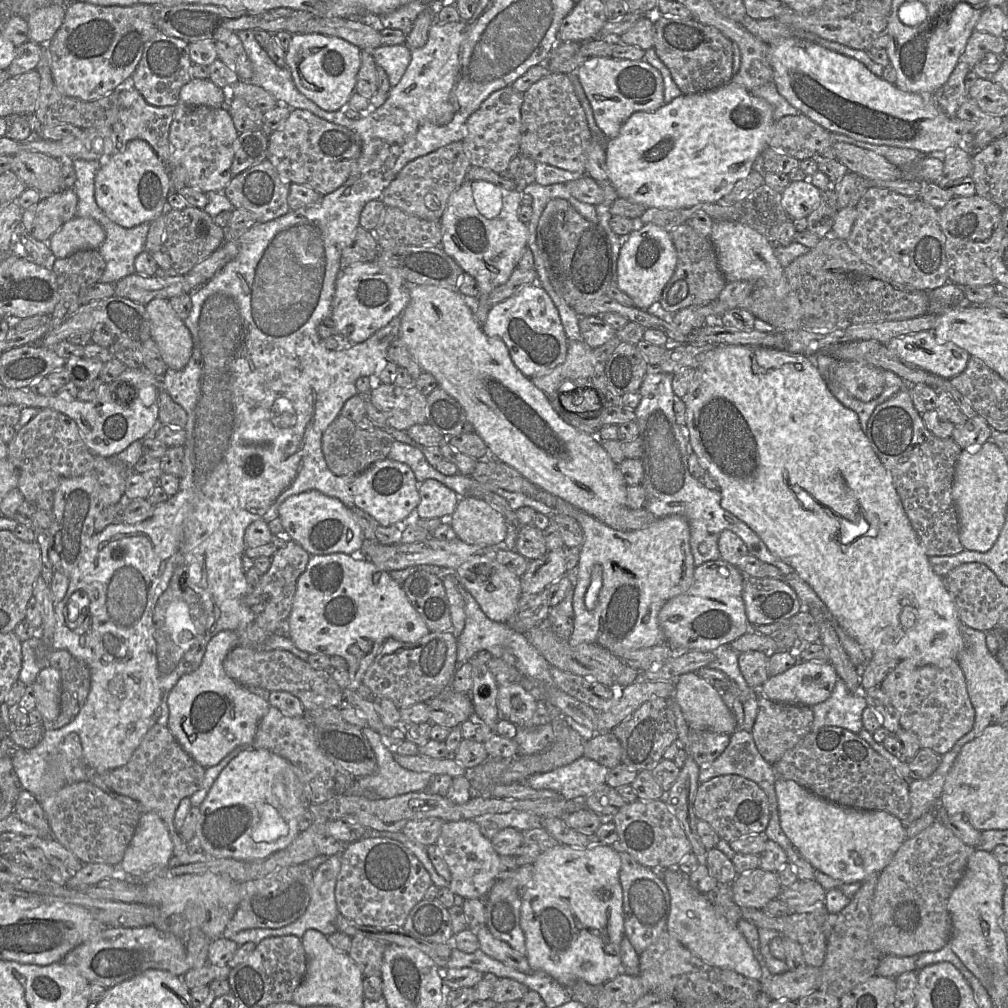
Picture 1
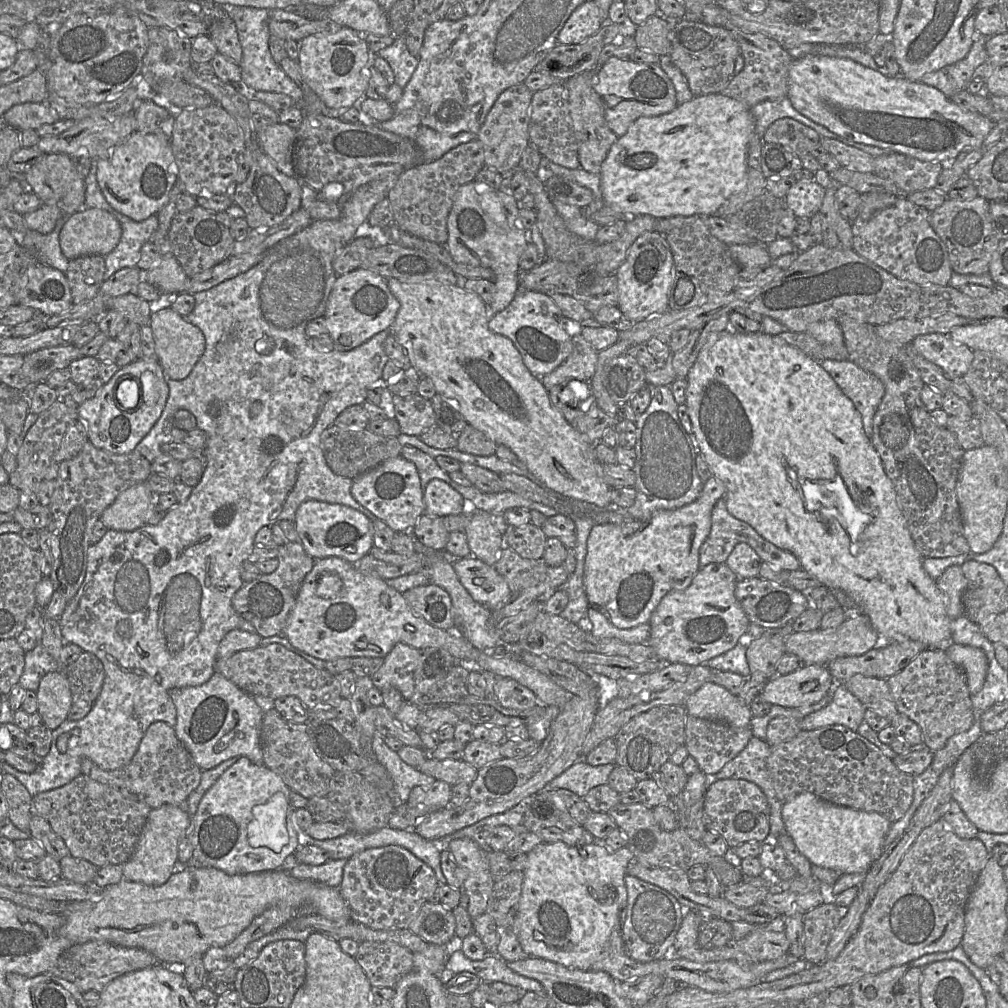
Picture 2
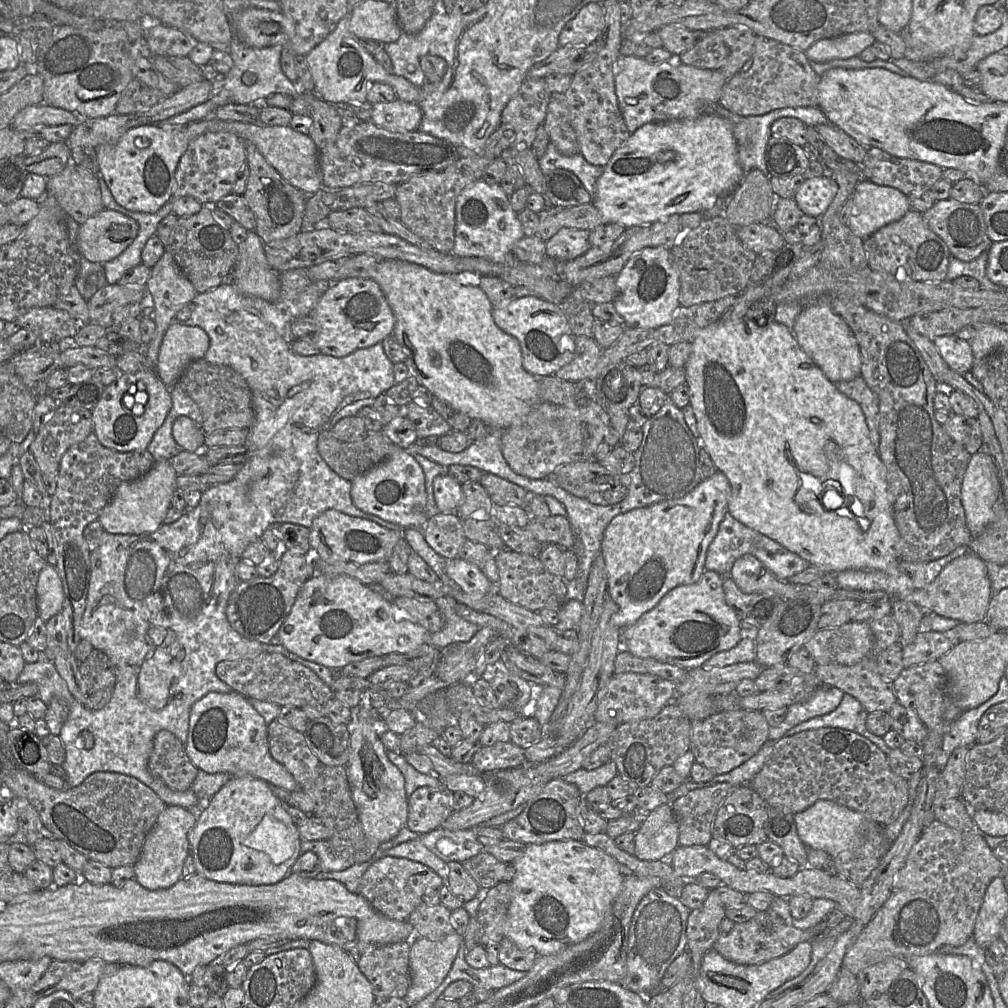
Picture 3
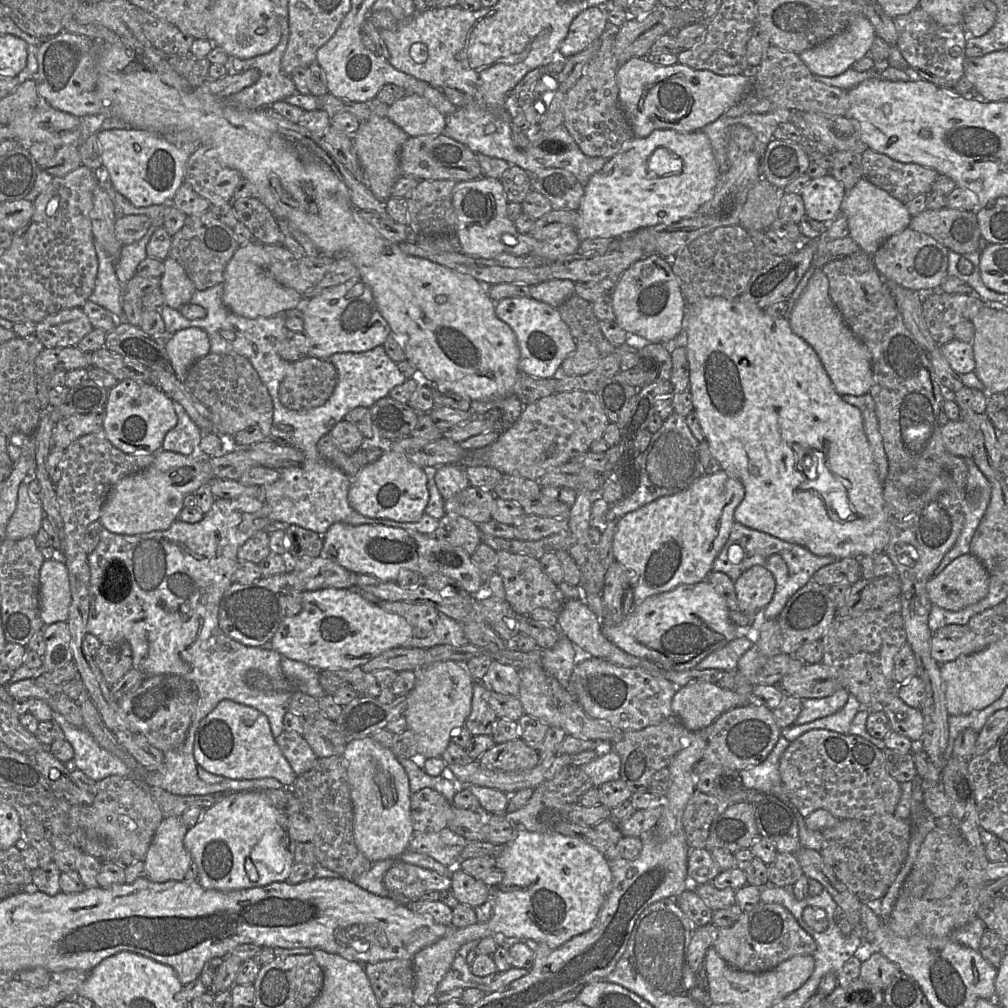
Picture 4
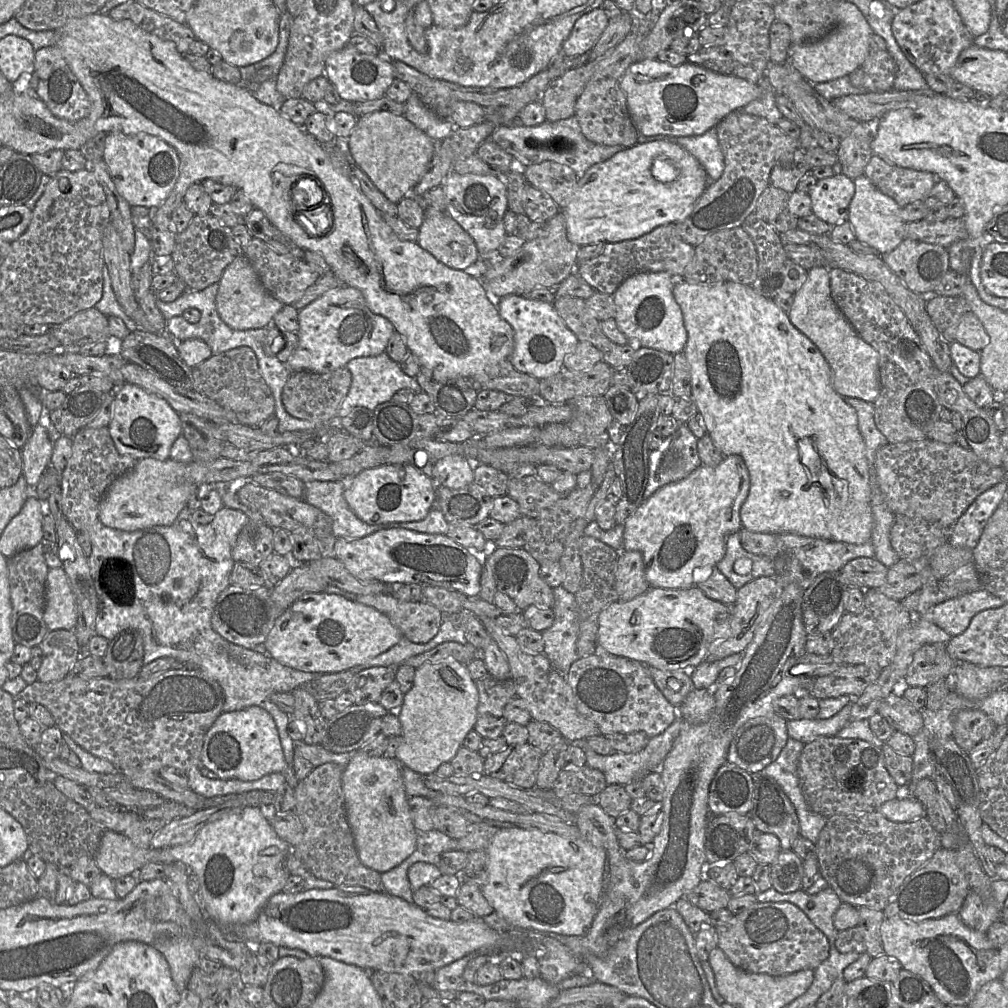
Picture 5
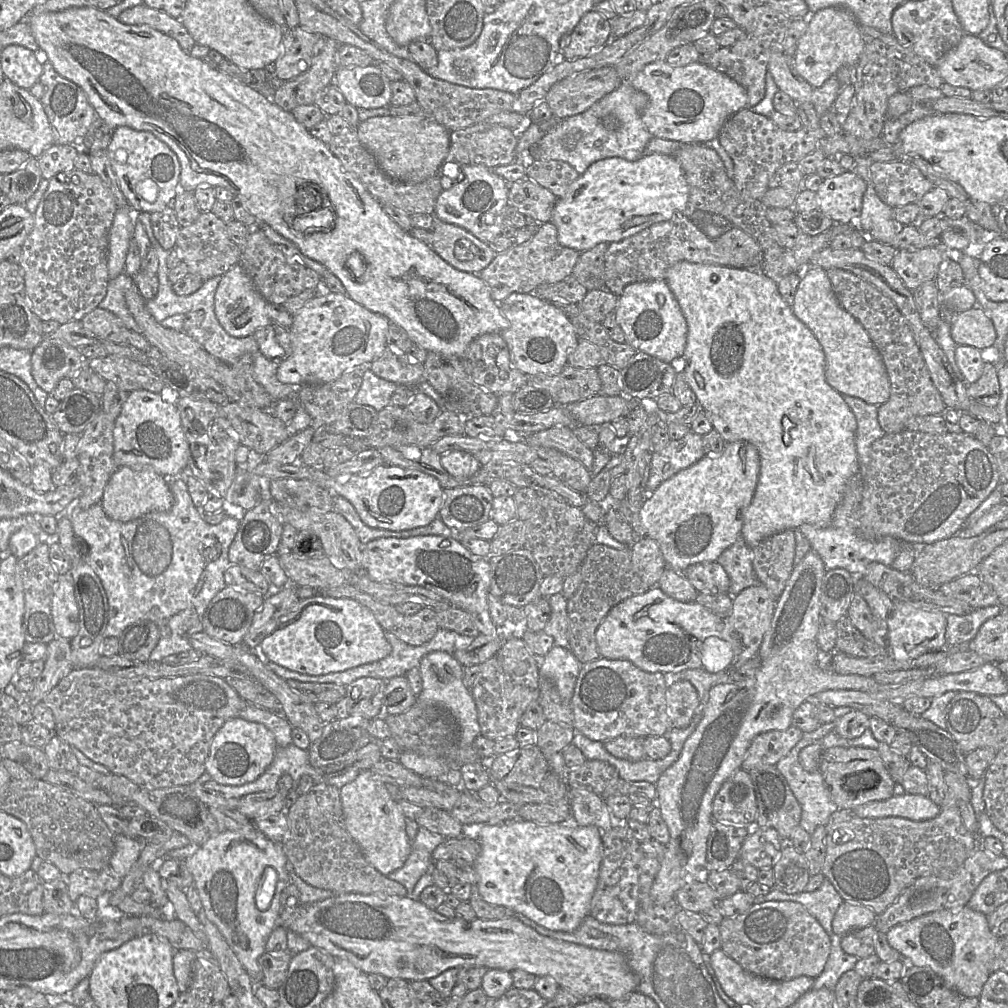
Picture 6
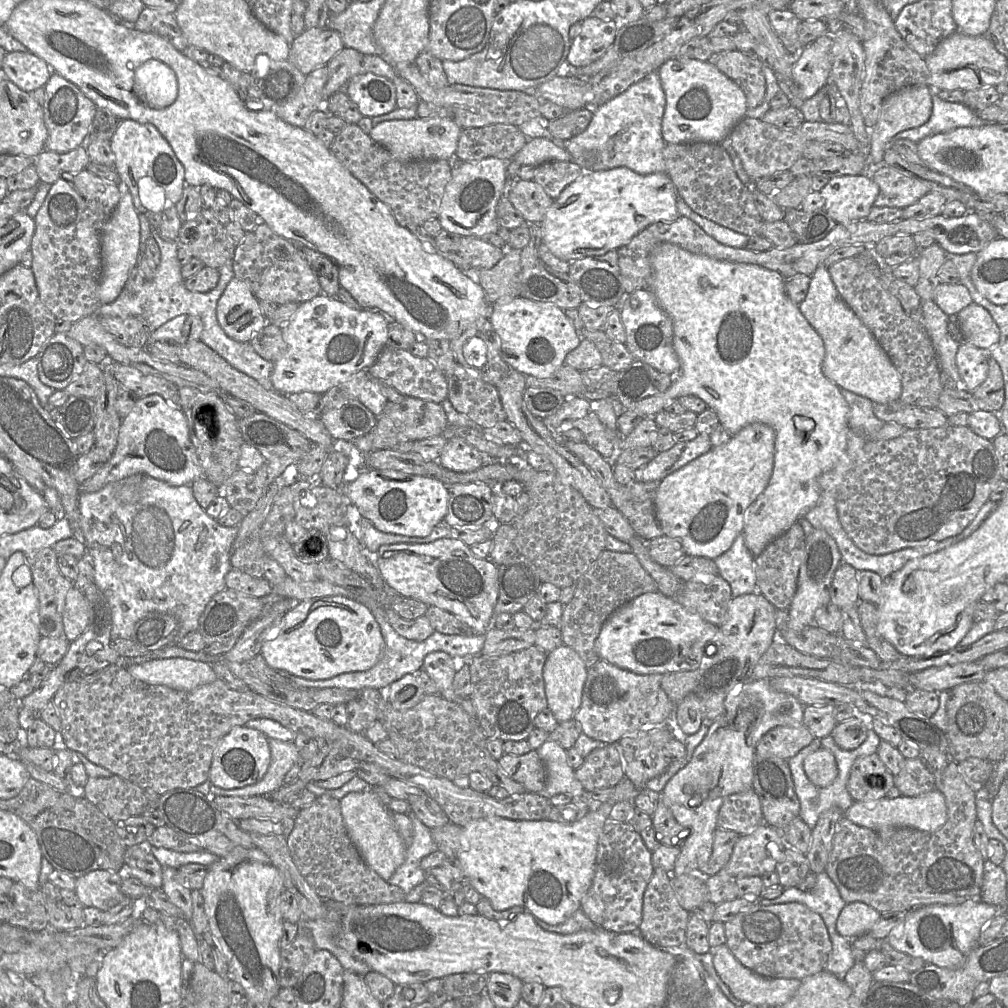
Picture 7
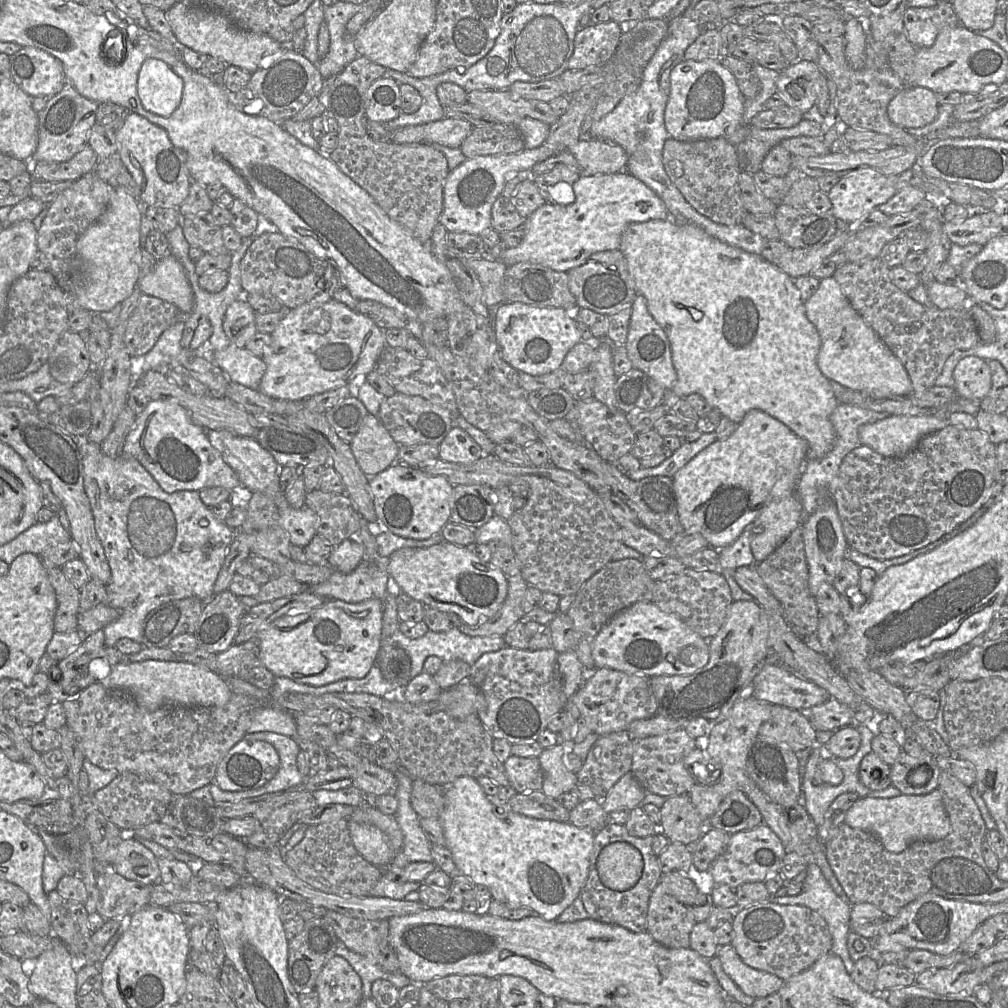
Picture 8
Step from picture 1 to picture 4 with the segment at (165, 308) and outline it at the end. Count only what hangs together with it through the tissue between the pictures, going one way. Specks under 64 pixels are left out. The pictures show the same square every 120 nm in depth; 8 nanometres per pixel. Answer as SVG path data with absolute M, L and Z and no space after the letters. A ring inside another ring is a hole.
M198 327L179 330L168 336L166 352L171 371L183 382L190 366L210 353L210 340L206 331Z

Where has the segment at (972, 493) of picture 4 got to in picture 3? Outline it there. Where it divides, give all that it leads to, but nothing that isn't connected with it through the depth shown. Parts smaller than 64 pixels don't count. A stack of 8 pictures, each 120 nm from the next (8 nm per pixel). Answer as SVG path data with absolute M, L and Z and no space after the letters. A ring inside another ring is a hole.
M963 545L937 560L930 562L900 562L900 567L911 577L914 588L921 589L933 582L949 562L969 551L969 546Z

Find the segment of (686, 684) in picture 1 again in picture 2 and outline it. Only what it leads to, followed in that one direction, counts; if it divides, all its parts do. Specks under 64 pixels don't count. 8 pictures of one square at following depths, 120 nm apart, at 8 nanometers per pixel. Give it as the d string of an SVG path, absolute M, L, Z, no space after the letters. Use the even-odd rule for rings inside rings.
M712 681L704 683L690 695L684 707L688 715L726 722L735 727L749 726L753 717L750 706Z

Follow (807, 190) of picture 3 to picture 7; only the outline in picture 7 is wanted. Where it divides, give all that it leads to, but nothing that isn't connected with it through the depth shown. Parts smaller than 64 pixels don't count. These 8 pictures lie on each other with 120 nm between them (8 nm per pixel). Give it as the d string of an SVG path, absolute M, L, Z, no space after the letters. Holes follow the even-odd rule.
M869 174L844 175L831 178L820 190L825 204L824 210L838 224L866 220L879 194L879 186Z

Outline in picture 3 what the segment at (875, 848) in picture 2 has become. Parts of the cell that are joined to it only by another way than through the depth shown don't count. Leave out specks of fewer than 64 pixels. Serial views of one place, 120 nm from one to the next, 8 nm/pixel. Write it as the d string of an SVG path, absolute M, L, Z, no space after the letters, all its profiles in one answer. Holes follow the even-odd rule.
M817 801L806 810L794 814L797 833L809 849L822 850L831 858L839 853L857 848L871 821L863 814L832 801ZM855 837L855 839L853 839Z

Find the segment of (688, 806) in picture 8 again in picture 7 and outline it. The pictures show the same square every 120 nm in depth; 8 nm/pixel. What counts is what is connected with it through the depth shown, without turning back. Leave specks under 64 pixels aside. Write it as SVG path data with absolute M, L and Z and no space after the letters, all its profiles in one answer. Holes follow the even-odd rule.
M660 799L656 802L652 822L657 840L662 845L670 847L681 846L690 835L690 829L679 824L671 810Z

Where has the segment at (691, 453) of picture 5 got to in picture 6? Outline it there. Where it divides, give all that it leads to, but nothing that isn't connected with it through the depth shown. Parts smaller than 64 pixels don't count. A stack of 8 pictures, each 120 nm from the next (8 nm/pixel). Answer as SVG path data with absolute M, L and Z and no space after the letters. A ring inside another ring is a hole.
M689 431L682 439L671 440L664 449L653 453L645 494L702 459L705 456L702 437Z

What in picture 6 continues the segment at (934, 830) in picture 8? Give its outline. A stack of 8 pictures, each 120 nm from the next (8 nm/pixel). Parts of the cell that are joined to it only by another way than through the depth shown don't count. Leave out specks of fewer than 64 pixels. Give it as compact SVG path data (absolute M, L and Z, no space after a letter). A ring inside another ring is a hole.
M904 794L884 801L857 806L853 812L861 818L901 817L912 821L926 821L938 816L941 807L928 796Z

